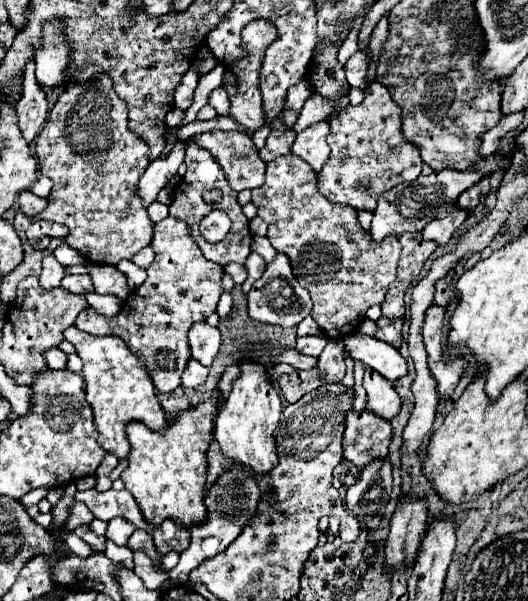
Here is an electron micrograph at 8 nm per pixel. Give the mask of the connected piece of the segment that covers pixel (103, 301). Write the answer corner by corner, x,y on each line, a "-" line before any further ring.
88,292
86,294
86,300
90,306
94,306
94,310
98,310
100,314
116,314
120,312
120,306
122,306
122,300
118,296
104,296
104,294
96,294
96,292

